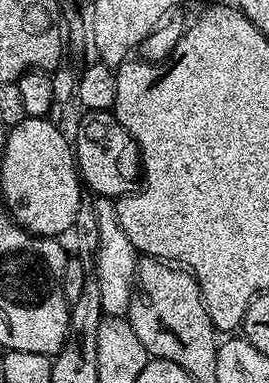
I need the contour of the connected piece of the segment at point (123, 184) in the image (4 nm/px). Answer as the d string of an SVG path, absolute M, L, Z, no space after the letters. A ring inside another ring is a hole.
M91 111L83 115L74 136L74 156L84 186L100 198L118 199L138 190L141 179L140 151L137 143L109 111Z

